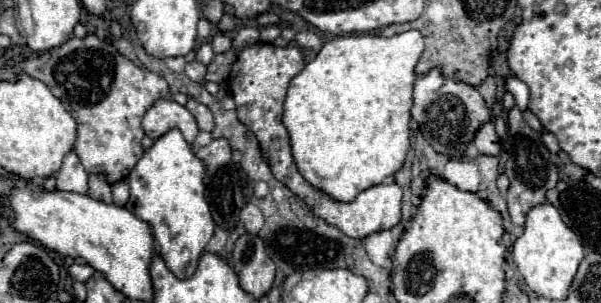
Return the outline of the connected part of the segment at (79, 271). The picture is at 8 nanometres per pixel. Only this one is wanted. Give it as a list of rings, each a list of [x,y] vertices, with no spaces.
[[[71,264],[69,266],[69,276],[73,280],[79,280],[79,282],[85,282],[93,276],[93,268],[89,264]]]

